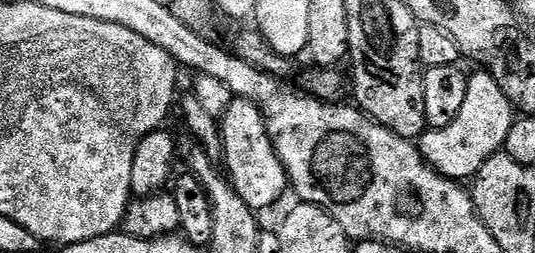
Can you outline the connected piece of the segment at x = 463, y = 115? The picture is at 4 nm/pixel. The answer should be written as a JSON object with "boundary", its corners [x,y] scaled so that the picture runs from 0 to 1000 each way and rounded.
{"boundary":[[[912,285],[880,289],[873,304],[875,379],[867,379],[867,411],[852,455],[852,474],[837,490],[837,506],[821,514],[798,510],[778,573],[789,625],[819,688],[850,711],[884,708],[897,664],[920,613],[933,605],[950,553],[950,522],[964,462],[964,427],[942,379],[935,332]]]}

